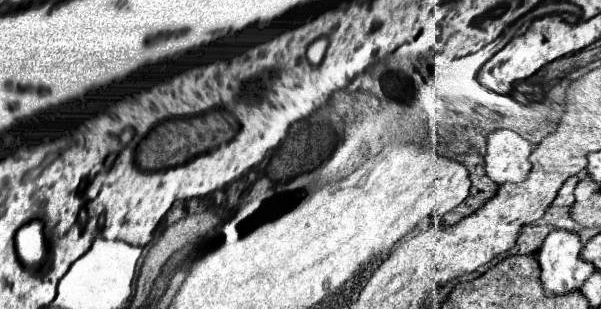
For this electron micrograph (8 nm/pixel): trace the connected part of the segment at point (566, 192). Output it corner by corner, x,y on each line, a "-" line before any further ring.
570,177
564,181
562,189
558,191
558,197
554,199
554,205
572,205
574,203
574,189
576,189
576,183
578,183
578,177

